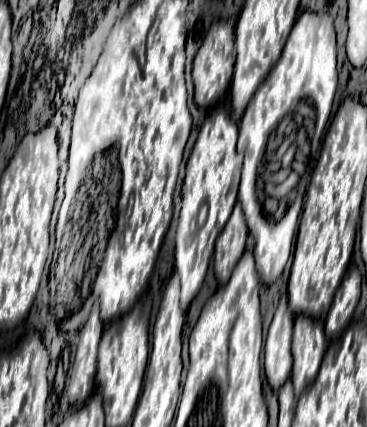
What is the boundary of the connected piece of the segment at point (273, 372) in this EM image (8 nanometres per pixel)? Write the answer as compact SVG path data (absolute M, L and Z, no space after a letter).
M282 298L264 344L264 370L268 384L272 386L274 392L282 388L282 384L290 378L292 372L292 354L290 354L292 326L294 326L294 314L288 310L288 300Z

